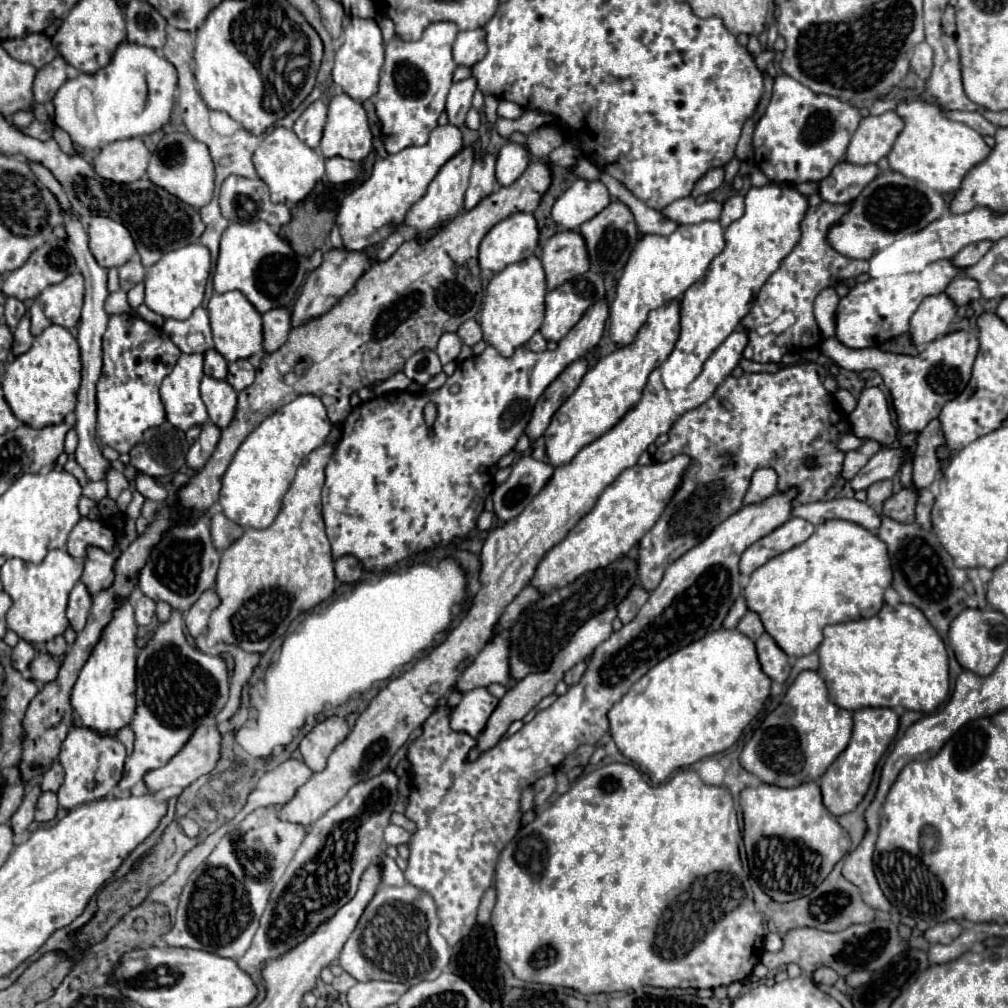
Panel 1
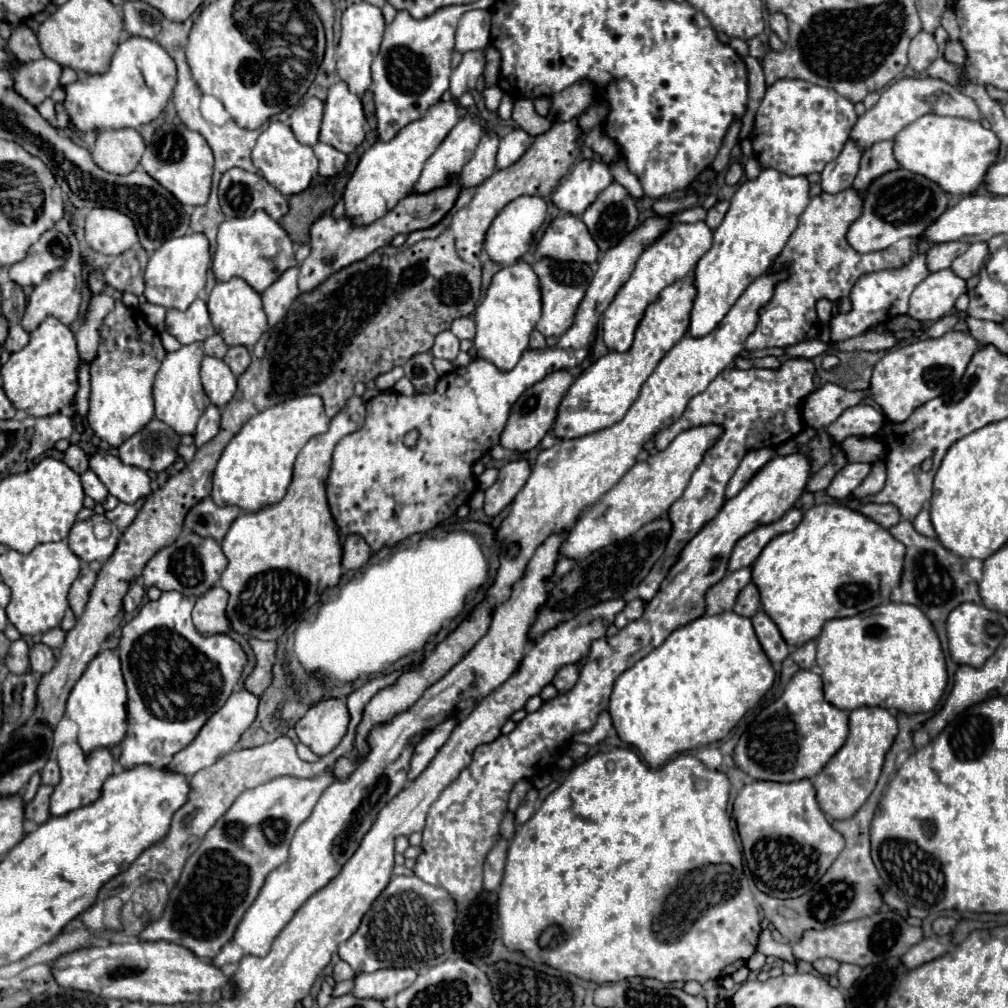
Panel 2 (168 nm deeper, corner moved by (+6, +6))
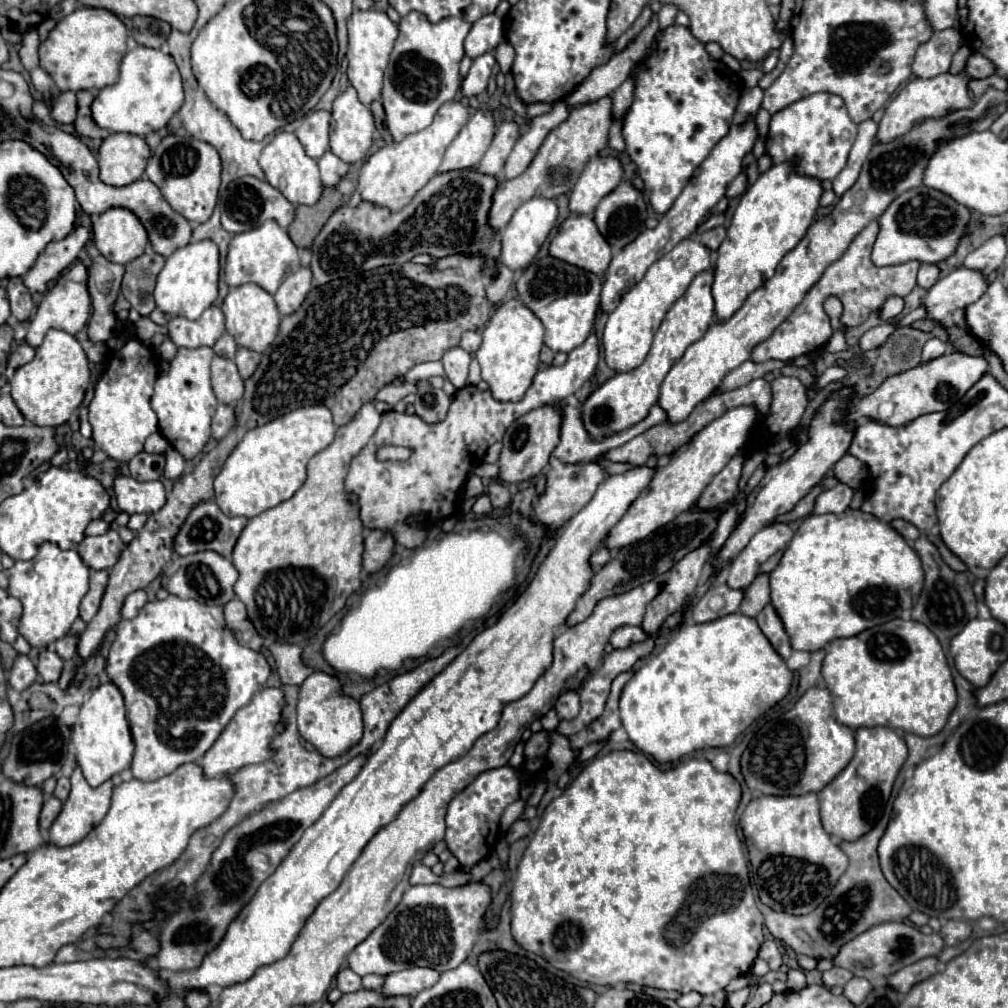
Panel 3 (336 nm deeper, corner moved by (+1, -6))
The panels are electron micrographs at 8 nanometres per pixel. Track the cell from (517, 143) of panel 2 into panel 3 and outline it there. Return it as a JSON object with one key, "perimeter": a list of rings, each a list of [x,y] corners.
{"perimeter":[[[559,101],[559,103],[553,105],[551,113],[539,115],[539,117],[535,117],[531,121],[527,133],[519,137],[519,141],[515,143],[511,155],[509,155],[509,159],[505,163],[505,169],[503,169],[505,179],[515,179],[529,167],[529,163],[533,161],[537,149],[541,147],[543,139],[547,137],[547,133],[551,129],[555,129],[559,123],[563,123],[567,119],[567,115],[569,115],[567,105],[563,101]]]}

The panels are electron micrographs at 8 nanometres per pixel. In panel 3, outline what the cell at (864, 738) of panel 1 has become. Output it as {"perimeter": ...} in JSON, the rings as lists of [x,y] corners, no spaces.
{"perimeter":[[[861,727],[855,731],[857,751],[851,763],[825,787],[821,789],[821,823],[829,835],[835,835],[843,841],[857,841],[877,825],[885,805],[893,791],[893,781],[907,759],[905,741],[889,727]]]}

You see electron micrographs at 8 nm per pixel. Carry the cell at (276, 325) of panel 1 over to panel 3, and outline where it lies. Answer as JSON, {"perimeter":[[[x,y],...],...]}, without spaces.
{"perimeter":[[[301,267],[299,271],[285,277],[285,281],[275,293],[275,303],[281,315],[295,313],[305,301],[309,291],[311,291],[311,269],[309,267]]]}

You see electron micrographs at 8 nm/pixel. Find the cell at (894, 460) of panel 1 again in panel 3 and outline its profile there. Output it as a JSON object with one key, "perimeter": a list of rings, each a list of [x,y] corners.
{"perimeter":[[[837,483],[833,489],[827,489],[827,491],[823,491],[817,497],[817,505],[815,505],[813,513],[815,515],[823,515],[823,513],[843,513],[849,507],[851,497],[853,497],[853,491],[847,485]]]}

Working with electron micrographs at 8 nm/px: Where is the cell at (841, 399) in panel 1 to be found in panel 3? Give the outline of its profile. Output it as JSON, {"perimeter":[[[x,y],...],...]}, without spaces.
{"perimeter":[[[951,353],[951,355],[941,355],[925,365],[919,365],[911,371],[893,375],[881,383],[879,389],[875,389],[871,395],[859,399],[853,403],[851,413],[847,421],[861,421],[861,419],[875,419],[879,421],[879,409],[883,403],[891,403],[893,411],[885,419],[887,425],[907,425],[909,421],[933,413],[933,411],[947,411],[953,403],[957,403],[985,373],[989,365],[985,357],[971,357],[965,353]]]}

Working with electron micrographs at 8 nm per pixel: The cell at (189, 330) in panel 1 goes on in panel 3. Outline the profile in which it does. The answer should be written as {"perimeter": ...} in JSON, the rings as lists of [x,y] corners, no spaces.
{"perimeter":[[[209,307],[199,319],[189,321],[185,317],[173,317],[167,325],[167,335],[177,347],[213,347],[225,333],[225,317],[219,307]]]}

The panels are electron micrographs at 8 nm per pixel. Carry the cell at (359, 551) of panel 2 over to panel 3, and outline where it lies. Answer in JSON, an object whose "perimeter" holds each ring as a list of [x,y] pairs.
{"perimeter":[[[371,529],[365,535],[365,553],[363,553],[363,569],[369,573],[379,571],[393,555],[395,539],[389,531]]]}

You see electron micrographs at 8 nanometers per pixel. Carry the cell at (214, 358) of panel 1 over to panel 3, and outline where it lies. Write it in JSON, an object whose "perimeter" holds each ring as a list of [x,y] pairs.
{"perimeter":[[[223,333],[223,335],[219,337],[219,341],[215,343],[213,351],[215,351],[217,355],[221,355],[221,357],[233,359],[233,357],[235,357],[235,351],[237,351],[237,343],[233,341],[233,337],[231,337],[229,333]]]}

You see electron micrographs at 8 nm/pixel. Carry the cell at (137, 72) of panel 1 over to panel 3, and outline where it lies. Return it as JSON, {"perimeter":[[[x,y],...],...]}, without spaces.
{"perimeter":[[[139,45],[123,57],[119,81],[113,87],[103,87],[93,105],[93,119],[99,127],[113,133],[133,133],[145,137],[157,129],[163,129],[175,111],[183,105],[181,73],[169,53]]]}

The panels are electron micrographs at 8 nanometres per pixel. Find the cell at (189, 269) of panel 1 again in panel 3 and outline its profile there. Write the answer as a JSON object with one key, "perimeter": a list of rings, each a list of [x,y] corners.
{"perimeter":[[[191,241],[167,257],[155,285],[155,303],[163,313],[197,319],[219,295],[219,249],[213,241]]]}

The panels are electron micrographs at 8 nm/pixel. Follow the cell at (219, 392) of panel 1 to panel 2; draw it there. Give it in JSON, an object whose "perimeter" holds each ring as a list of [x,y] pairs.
{"perimeter":[[[204,357],[200,367],[200,379],[212,405],[224,407],[234,397],[236,377],[222,359]]]}

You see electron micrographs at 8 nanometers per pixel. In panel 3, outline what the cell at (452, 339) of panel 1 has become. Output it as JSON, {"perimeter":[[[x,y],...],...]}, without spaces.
{"perimeter":[[[453,347],[443,355],[443,367],[445,373],[449,377],[449,381],[461,389],[467,383],[467,371],[469,371],[469,363],[471,363],[471,355],[465,353],[465,349],[461,347]]]}

